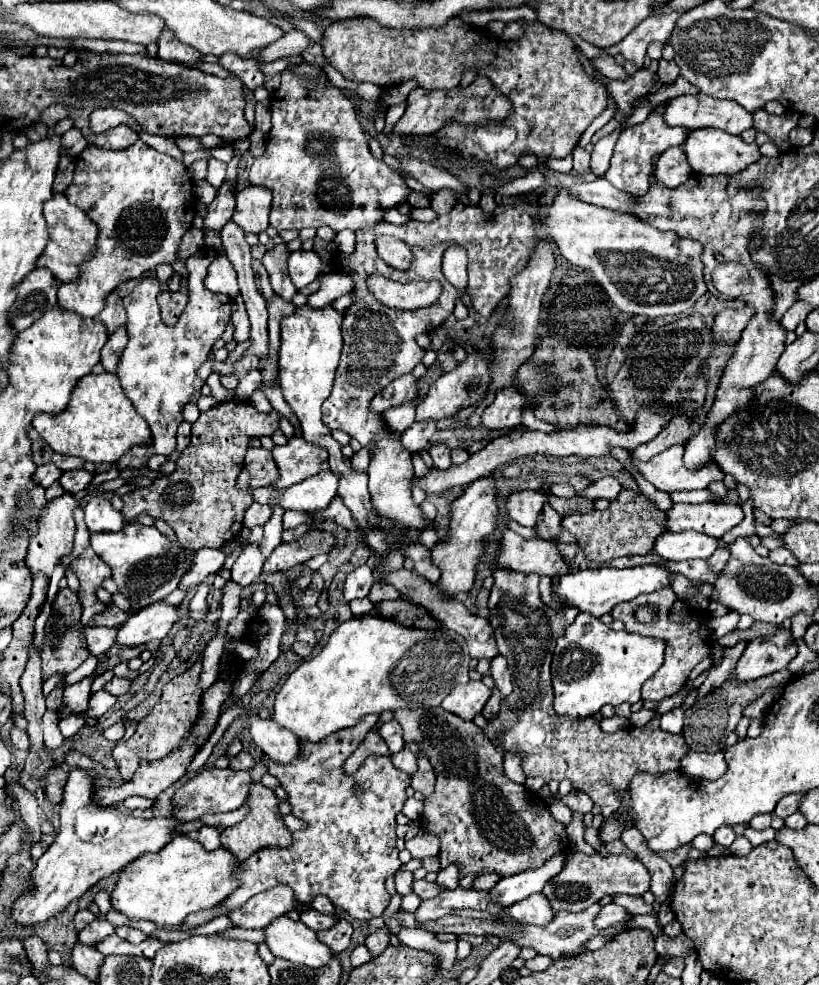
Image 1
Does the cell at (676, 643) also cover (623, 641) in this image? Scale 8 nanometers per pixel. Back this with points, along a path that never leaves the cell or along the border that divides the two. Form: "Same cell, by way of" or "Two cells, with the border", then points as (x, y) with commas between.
Two cells, with the border (625, 629), (631, 634), (661, 639), (666, 642), (663, 665), (655, 672), (654, 676), (651, 676), (651, 679), (648, 679), (643, 684), (642, 699)

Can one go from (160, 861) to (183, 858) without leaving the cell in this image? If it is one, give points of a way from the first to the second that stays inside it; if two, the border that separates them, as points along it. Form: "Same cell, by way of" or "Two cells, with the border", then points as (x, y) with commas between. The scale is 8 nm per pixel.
Same cell, by way of (172, 861)

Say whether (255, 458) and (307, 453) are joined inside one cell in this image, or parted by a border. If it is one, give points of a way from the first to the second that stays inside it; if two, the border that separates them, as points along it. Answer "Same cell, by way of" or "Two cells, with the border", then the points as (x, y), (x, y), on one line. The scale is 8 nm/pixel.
Two cells, with the border (270, 486), (274, 481), (277, 481), (278, 478), (277, 465), (275, 464), (275, 459), (272, 455), (272, 450)

